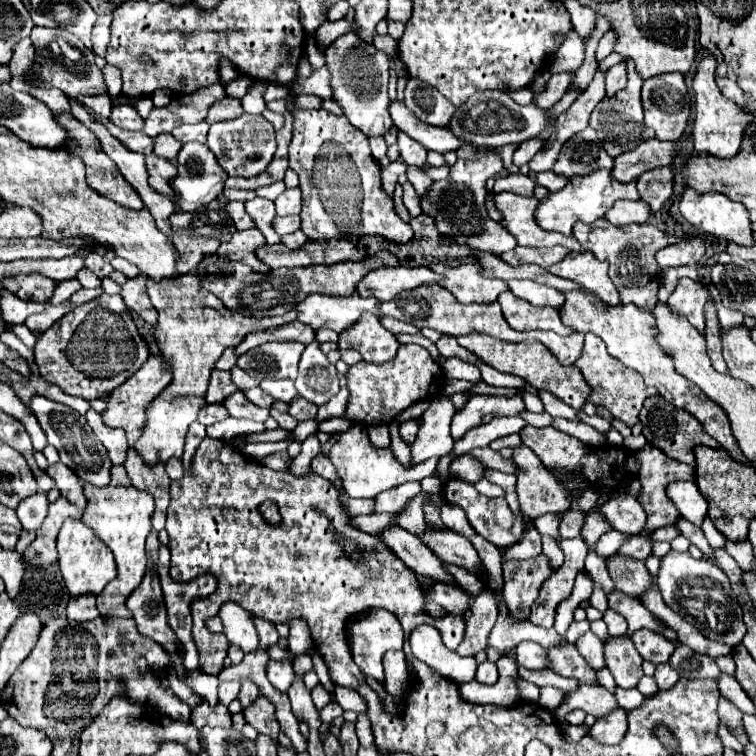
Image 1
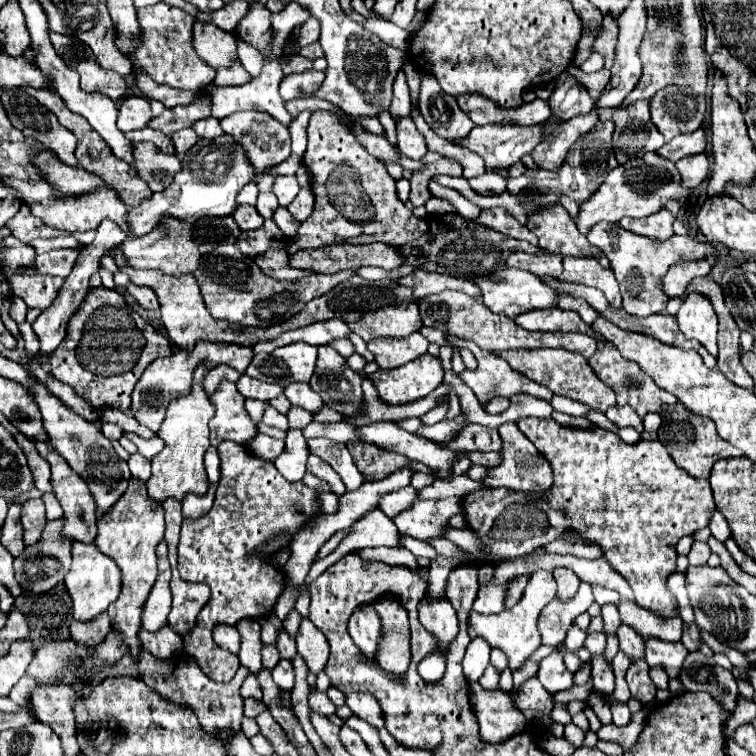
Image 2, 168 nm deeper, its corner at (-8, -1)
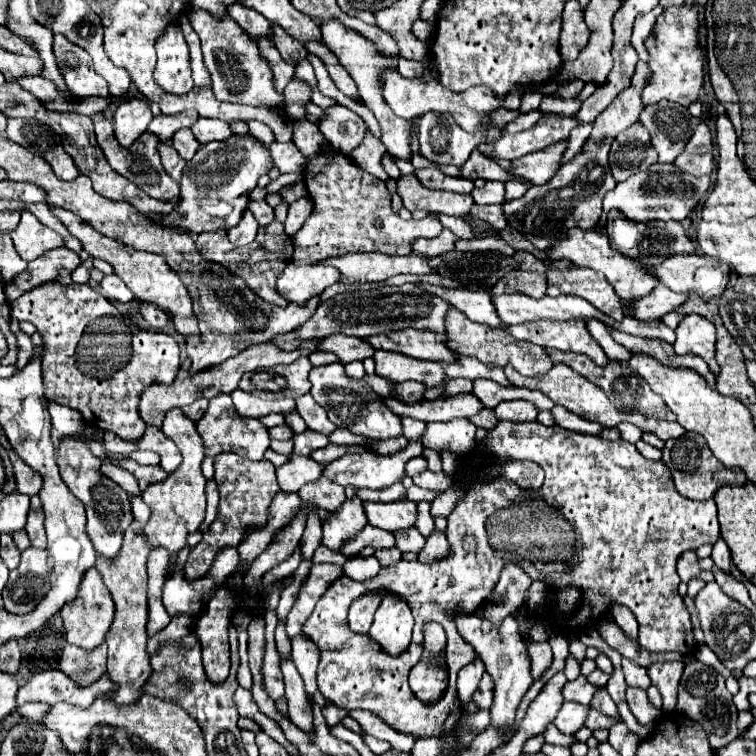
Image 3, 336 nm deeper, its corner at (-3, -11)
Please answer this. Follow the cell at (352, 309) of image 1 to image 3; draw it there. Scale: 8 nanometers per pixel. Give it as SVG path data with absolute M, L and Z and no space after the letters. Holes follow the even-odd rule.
M395 330L387 334L375 334L369 336L367 342L375 350L389 350L389 352L403 352L413 358L421 360L437 360L437 362L451 362L455 360L455 354L443 344L443 334L431 332L431 330Z

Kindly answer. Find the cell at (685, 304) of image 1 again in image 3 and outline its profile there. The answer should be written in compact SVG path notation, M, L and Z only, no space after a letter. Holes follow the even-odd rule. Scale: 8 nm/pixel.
M689 314L679 322L675 334L677 340L673 346L677 354L699 354L709 364L711 372L719 372L719 366L715 362L715 326L707 318Z

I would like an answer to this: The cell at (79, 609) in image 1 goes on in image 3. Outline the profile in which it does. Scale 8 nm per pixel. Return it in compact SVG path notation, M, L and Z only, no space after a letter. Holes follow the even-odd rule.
M67 644L61 654L59 670L63 670L75 684L87 686L101 678L107 668L107 644L99 644L91 652L83 652L83 648L75 648Z

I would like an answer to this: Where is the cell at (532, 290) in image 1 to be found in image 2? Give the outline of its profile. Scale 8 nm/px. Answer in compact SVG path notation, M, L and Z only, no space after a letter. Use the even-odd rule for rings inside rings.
M574 296L564 298L564 302L560 302L558 308L564 308L564 310L576 310L576 312L580 314L580 318L582 318L588 326L592 326L594 320L600 316L600 314L598 314L584 298L574 298Z

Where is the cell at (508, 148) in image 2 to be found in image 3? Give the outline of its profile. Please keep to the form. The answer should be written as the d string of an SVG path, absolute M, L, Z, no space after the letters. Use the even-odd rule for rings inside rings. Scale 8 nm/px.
M543 116L533 128L513 136L503 134L493 144L479 144L477 150L491 160L517 160L535 150L543 150L559 140L567 140L569 132L579 124L575 116Z

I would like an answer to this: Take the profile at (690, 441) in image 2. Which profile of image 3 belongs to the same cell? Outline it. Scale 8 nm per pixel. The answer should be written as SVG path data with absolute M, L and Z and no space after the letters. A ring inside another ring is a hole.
M685 432L679 438L667 440L661 460L671 470L677 492L685 498L691 498L691 500L707 500L707 498L713 498L715 490L725 484L739 484L741 486L747 482L745 472L741 468L727 468L727 466L719 464L719 460L715 460L711 450L707 448L705 438L699 436L697 432Z

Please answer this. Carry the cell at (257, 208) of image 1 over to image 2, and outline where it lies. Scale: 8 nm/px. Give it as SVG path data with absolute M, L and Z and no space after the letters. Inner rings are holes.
M260 192L256 208L258 208L258 212L260 212L262 218L272 218L274 210L278 208L278 200L276 200L274 192Z

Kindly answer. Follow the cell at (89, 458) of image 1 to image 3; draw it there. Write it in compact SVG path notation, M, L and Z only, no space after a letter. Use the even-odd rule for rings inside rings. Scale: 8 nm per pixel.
M63 436L59 440L57 450L55 450L55 460L59 466L61 478L65 480L69 490L85 504L87 534L89 534L91 542L95 544L95 550L107 558L115 558L121 548L123 532L129 528L129 524L133 520L127 492L123 492L123 488L119 488L113 480L107 480L107 476L99 476L101 460L95 458L89 452L87 444L75 436Z

